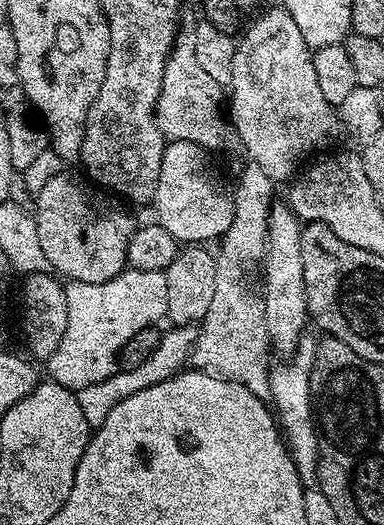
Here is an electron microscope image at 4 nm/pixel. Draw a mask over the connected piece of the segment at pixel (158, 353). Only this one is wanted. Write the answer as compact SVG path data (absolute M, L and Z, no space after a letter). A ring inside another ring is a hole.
M173 326L169 328L169 331L166 329L159 340L159 348L155 348L155 352L151 352L151 356L147 356L147 360L143 360L143 364L139 364L139 368L121 370L107 376L107 380L99 380L97 384L87 384L87 388L76 391L79 408L83 408L83 416L87 416L89 427L101 426L103 420L107 420L111 408L115 408L115 404L123 404L123 400L127 400L127 396L135 396L135 392L143 392L143 388L151 388L151 384L159 384L178 373L189 355L189 349L193 347L195 339L197 339L197 330L193 326Z

